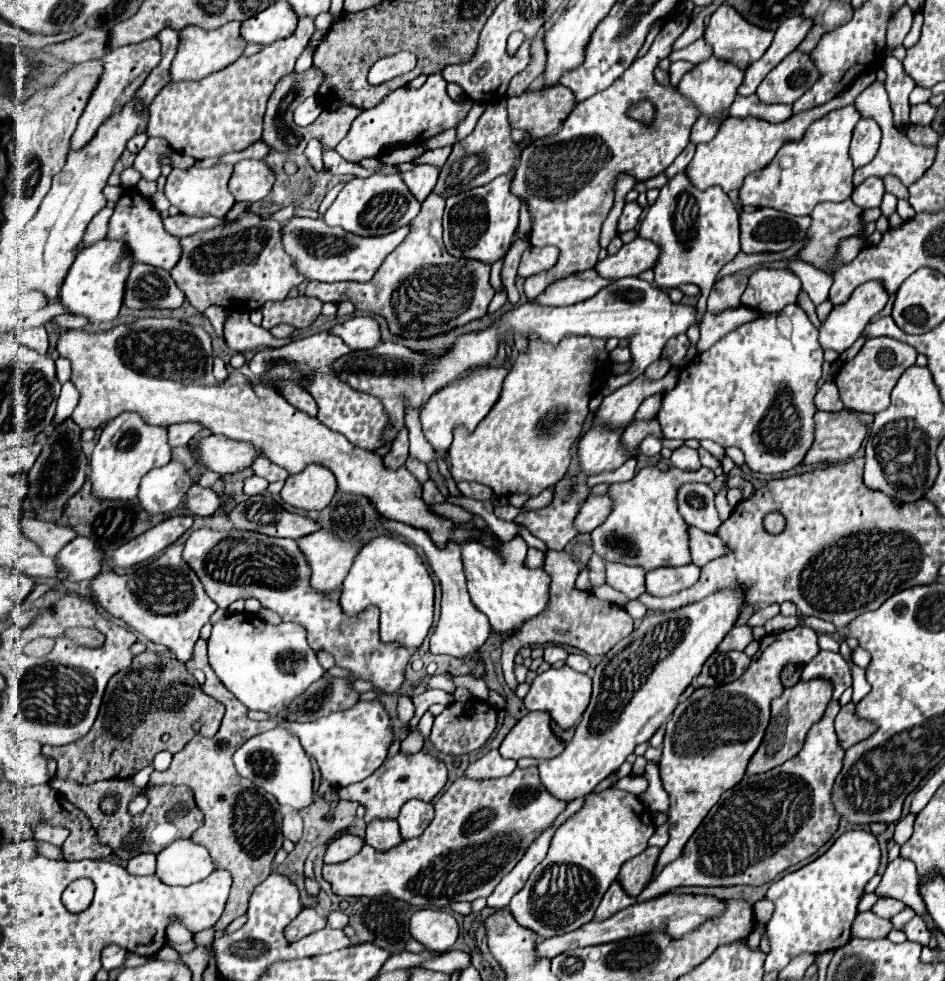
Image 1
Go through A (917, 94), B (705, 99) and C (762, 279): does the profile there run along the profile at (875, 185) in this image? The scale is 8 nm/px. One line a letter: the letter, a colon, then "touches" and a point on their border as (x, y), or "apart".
A: apart
B: apart
C: apart

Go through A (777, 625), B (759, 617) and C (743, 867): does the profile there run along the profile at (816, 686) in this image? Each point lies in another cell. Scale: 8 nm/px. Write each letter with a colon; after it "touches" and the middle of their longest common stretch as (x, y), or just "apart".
A: apart
B: apart
C: touches (800, 748)

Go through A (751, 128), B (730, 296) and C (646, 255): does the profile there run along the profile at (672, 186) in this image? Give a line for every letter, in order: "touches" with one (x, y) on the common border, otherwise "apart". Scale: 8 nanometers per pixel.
A: touches (702, 189)
B: touches (708, 295)
C: touches (654, 245)

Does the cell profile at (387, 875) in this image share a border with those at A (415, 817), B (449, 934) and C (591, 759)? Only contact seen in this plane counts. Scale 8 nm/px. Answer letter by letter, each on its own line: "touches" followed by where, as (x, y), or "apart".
A: touches (424, 828)
B: touches (433, 908)
C: touches (546, 788)

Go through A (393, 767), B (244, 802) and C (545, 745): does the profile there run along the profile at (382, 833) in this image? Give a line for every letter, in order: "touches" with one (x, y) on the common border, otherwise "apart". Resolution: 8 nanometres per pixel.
A: touches (381, 818)
B: apart
C: apart

